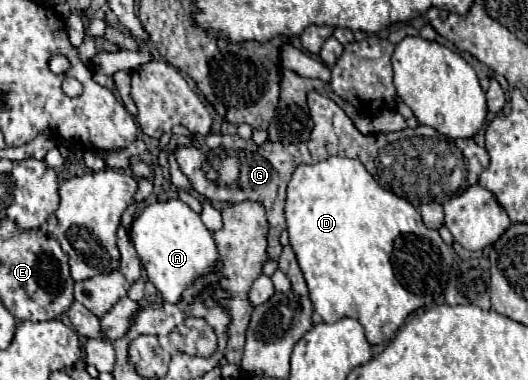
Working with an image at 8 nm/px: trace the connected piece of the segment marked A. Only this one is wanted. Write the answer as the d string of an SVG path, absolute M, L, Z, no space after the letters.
M179 199L145 207L131 225L131 241L147 269L149 281L167 303L179 303L183 291L199 277L209 275L219 263L219 251L211 231L203 225L201 217Z

